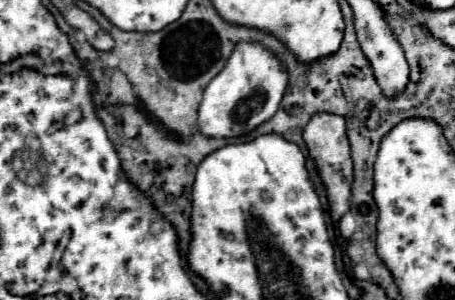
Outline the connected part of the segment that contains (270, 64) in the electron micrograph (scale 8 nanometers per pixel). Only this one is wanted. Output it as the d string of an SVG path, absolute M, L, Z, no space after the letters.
M239 43L237 51L233 51L233 55L229 57L229 63L205 89L197 117L201 135L215 139L231 139L251 133L277 113L285 87L287 73L263 45Z

